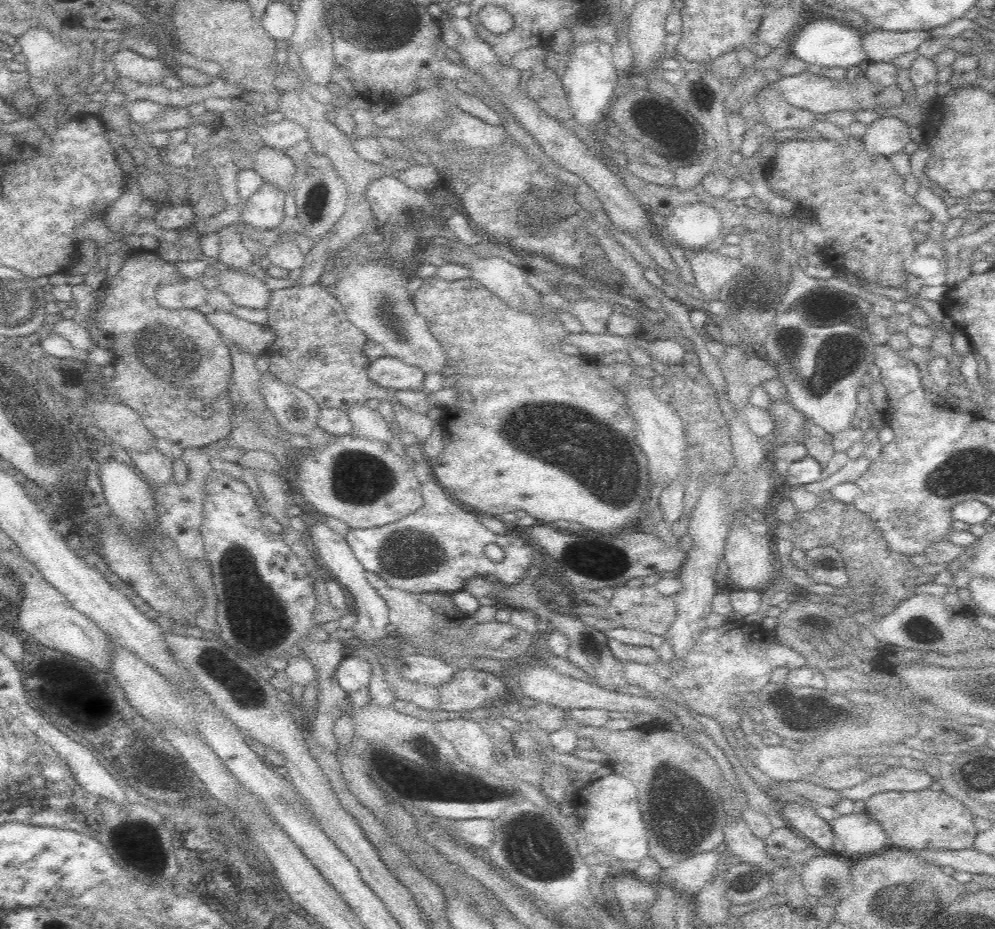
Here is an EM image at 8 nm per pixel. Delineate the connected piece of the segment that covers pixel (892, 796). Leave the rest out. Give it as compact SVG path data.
M928 787L914 792L896 792L895 790L878 792L869 796L868 800L865 800L865 805L867 812L886 831L891 846L909 851L924 849L954 851L975 848L975 838L979 833L974 825L975 815L961 801L954 799L943 790L934 791Z

